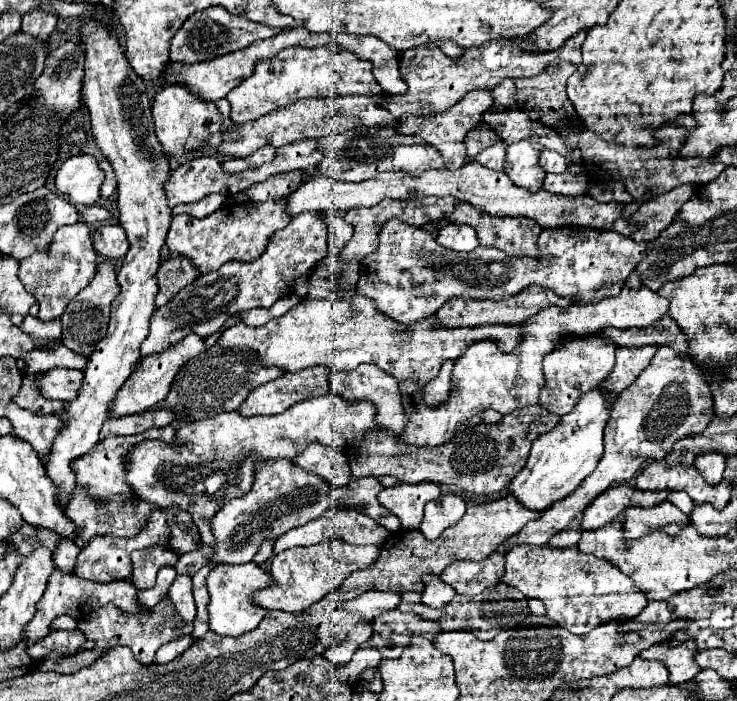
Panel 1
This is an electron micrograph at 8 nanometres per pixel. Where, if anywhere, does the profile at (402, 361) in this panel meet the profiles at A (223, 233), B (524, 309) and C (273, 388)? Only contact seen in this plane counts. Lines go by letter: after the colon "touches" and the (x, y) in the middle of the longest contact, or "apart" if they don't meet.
A: apart
B: touches (473, 326)
C: touches (309, 367)

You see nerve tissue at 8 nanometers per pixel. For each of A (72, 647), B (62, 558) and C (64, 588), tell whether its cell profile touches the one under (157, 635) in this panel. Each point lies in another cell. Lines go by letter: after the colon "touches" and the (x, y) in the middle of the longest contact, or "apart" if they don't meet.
A: touches (83, 632)
B: apart
C: touches (115, 607)

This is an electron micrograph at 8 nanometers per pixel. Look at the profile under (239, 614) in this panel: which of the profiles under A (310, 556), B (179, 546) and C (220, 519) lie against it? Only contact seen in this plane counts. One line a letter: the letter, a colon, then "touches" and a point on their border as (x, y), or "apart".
A: touches (260, 589)
B: apart
C: touches (234, 564)

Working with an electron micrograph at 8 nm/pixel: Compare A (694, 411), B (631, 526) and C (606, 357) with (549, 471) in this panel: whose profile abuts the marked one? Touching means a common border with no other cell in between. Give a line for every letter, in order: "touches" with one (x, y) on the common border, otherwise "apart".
A: touches (597, 462)
B: apart
C: touches (577, 399)

